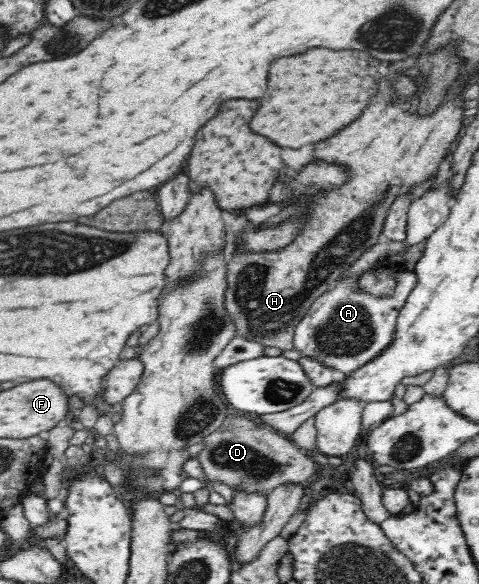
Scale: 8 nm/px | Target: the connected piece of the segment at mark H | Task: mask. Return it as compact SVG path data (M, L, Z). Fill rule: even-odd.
M385 78L385 80L381 82L381 94L383 94L383 100L381 100L381 102L377 100L377 104L369 106L369 108L363 112L363 116L361 116L359 120L355 120L351 126L347 126L347 128L345 128L345 132L343 132L341 136L337 136L337 138L331 142L331 146L329 146L329 148L325 148L325 150L319 150L319 152L317 152L317 156L321 156L321 158L325 158L325 160L337 160L337 162L351 164L351 166L355 168L355 180L353 180L349 186L345 186L343 190L339 190L339 192L335 192L335 194L327 196L325 200L319 200L319 204L315 206L315 212L313 212L313 224L311 224L311 226L309 226L309 228L307 228L307 230L305 230L305 232L297 238L297 242L293 242L289 248L285 248L285 250L281 250L281 252L277 252L277 254L269 254L269 256L265 256L265 254L241 254L241 256L235 256L235 258L231 260L231 264L229 264L229 276L227 276L229 288L227 288L227 294L225 294L225 304L227 304L227 312L231 314L231 318L235 320L237 328L239 328L239 334L247 336L249 340L253 340L254 342L267 347L294 350L296 348L294 346L295 327L299 324L299 322L301 322L301 319L305 316L309 307L313 304L313 301L317 300L317 298L319 298L322 294L325 294L325 291L333 289L334 284L353 265L353 262L356 262L359 258L361 258L361 256L363 256L364 252L368 252L373 246L376 246L379 242L381 242L389 210L395 203L397 196L403 194L404 192L413 190L414 186L425 181L427 176L437 174L439 163L442 158L446 156L447 148L449 148L451 142L455 140L455 136L457 136L457 132L459 132L459 129L462 126L461 121L463 120L463 110L461 105L463 100L460 99L459 96L463 92L463 89L459 90L459 92L449 94L449 98L447 98L447 100L443 100L443 104L437 108L437 112L435 112L433 116L429 116L429 118L417 118L417 116L407 116L407 112L399 110L399 108L397 108L397 104L395 104L395 106L391 106L391 104L387 104L387 102L385 102L385 100L387 100L387 92L389 92L389 84L387 84L387 80L389 80L389 78Z

